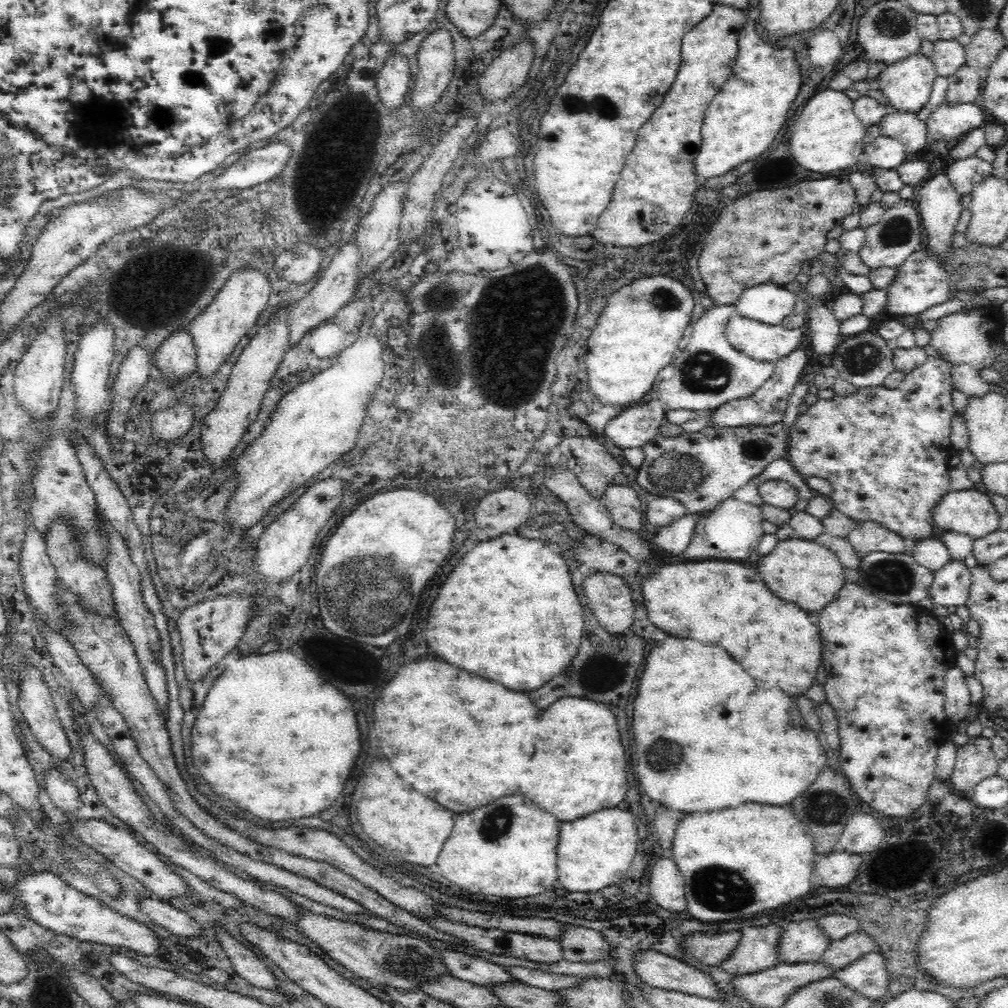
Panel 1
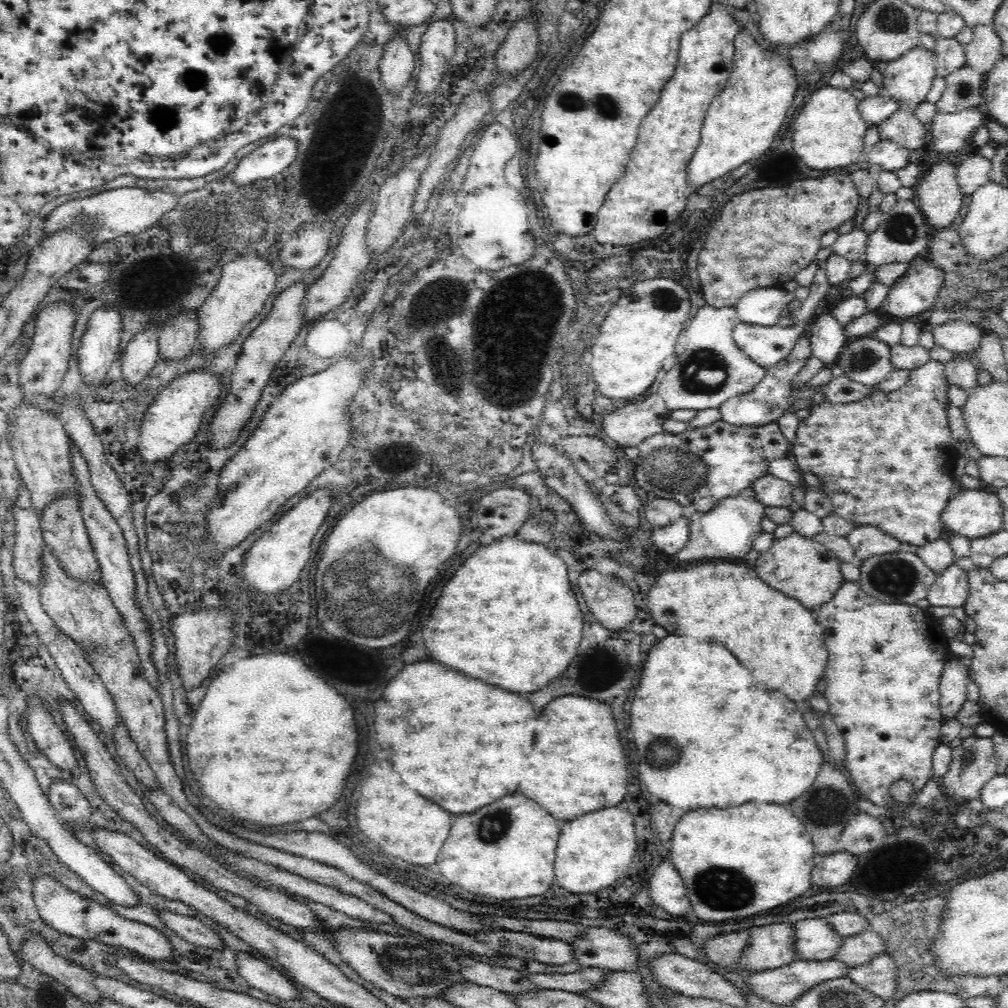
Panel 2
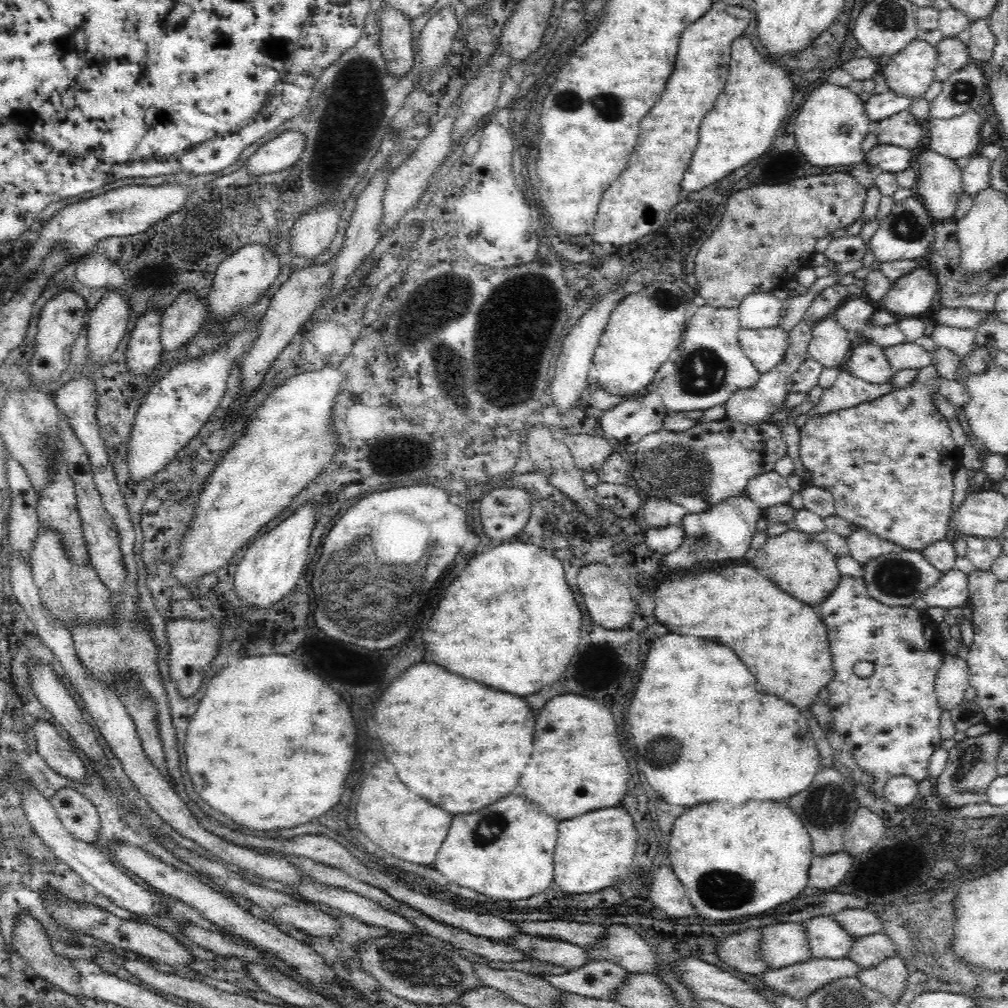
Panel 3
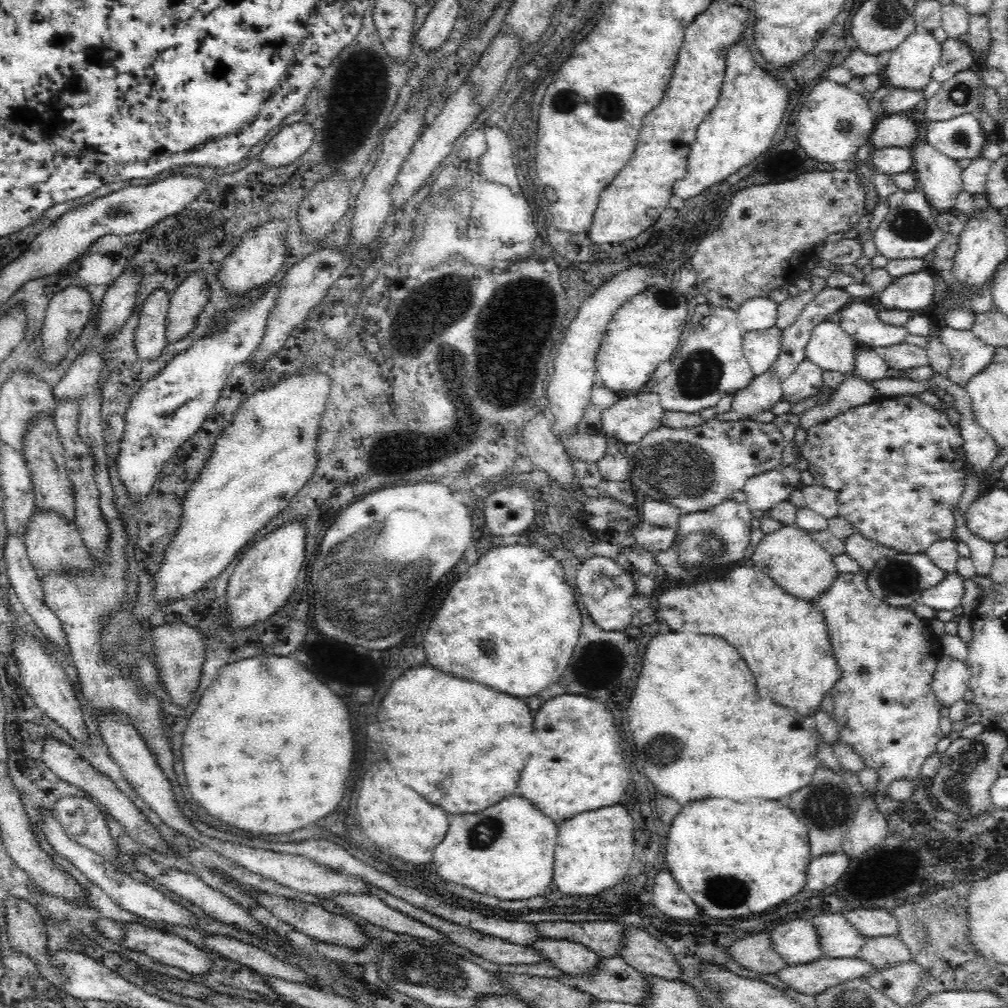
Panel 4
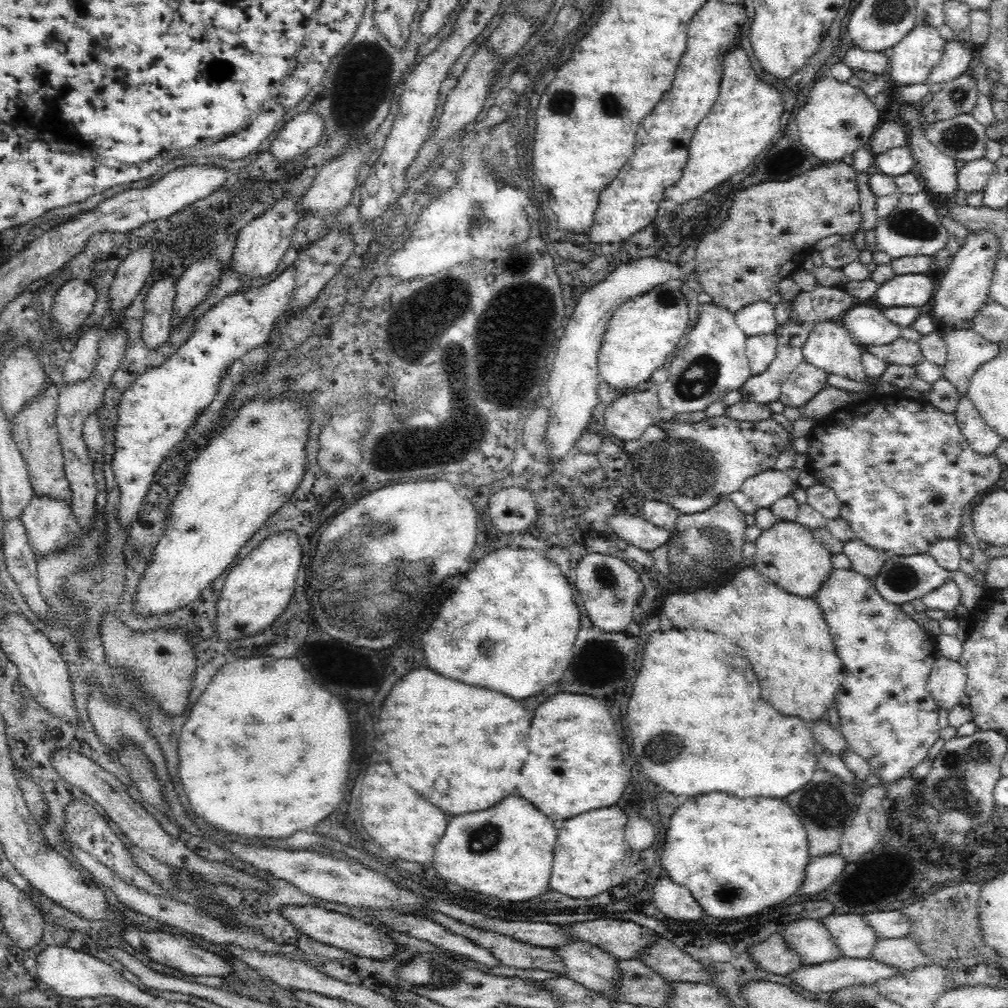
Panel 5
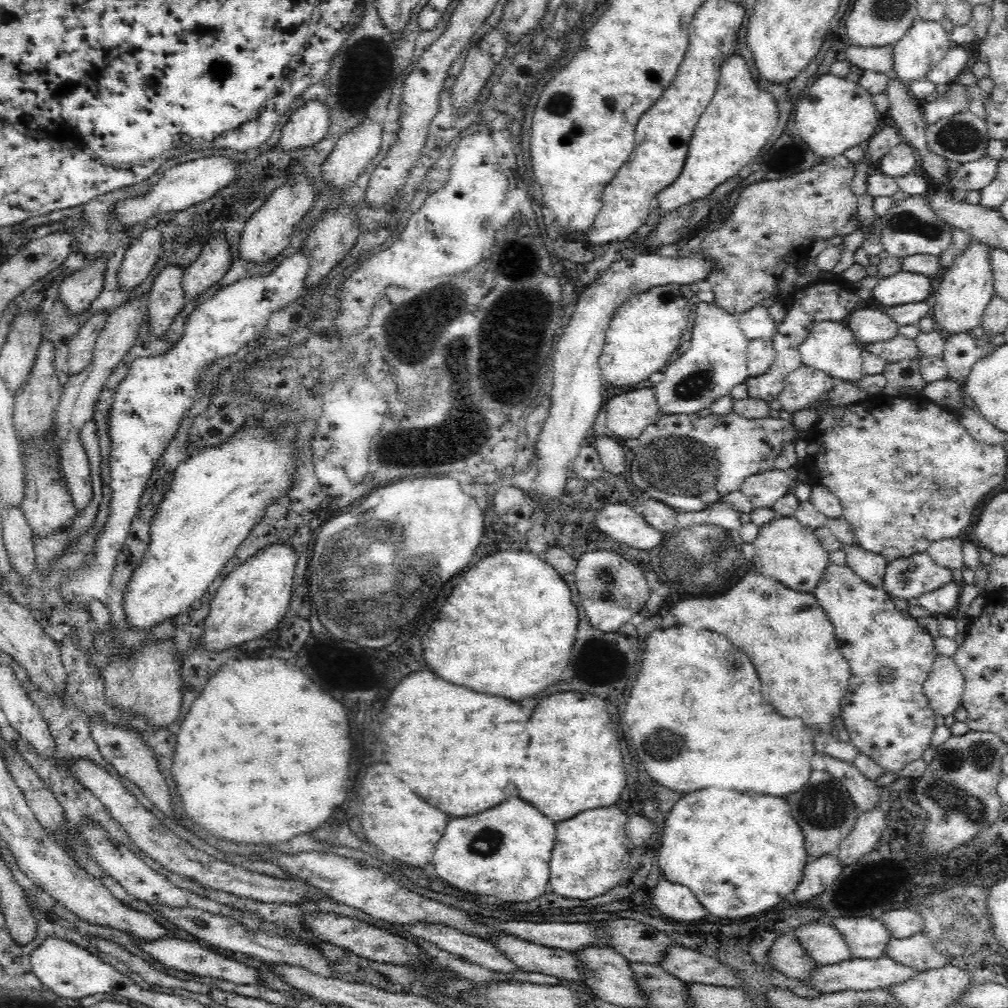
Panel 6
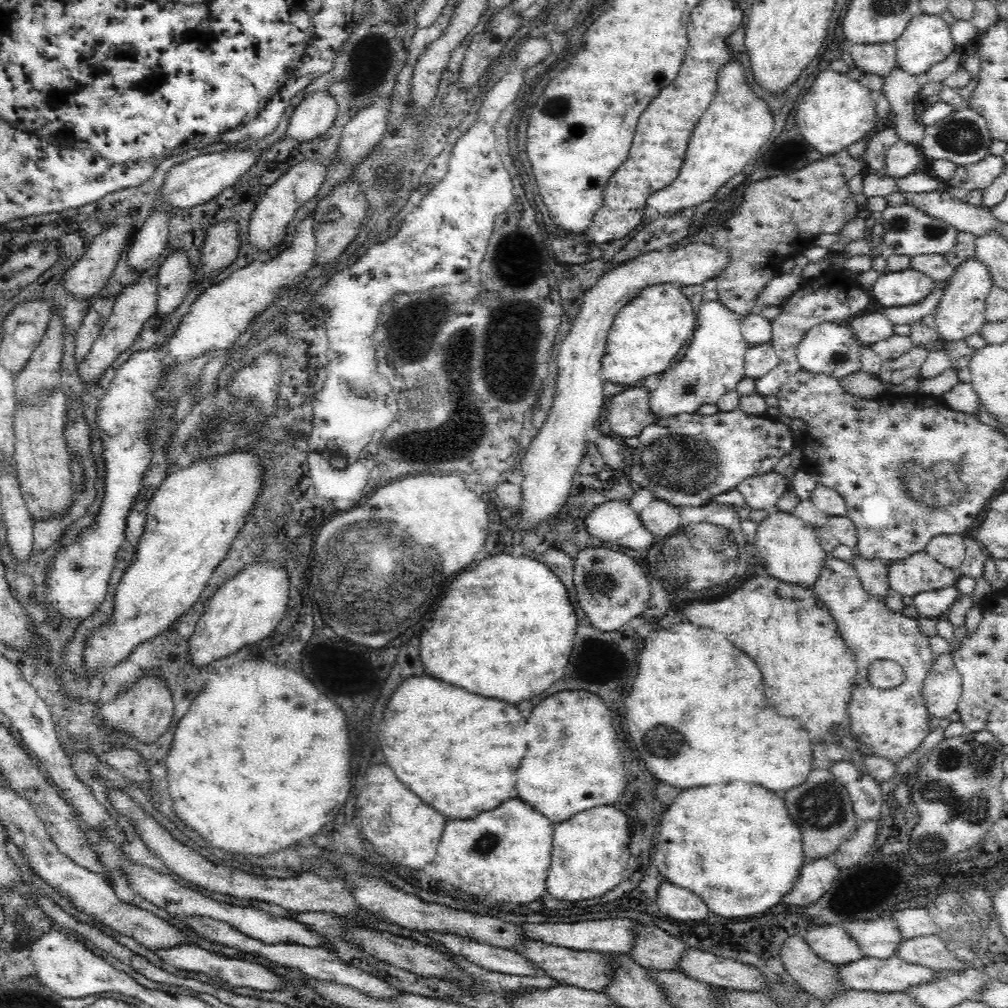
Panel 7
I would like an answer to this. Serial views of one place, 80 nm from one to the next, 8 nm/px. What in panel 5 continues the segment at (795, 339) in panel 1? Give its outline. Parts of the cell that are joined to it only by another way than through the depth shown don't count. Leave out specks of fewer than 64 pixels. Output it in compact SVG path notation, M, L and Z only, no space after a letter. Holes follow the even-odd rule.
M768 332L754 334L746 338L746 357L754 376L762 374L777 355L777 334Z

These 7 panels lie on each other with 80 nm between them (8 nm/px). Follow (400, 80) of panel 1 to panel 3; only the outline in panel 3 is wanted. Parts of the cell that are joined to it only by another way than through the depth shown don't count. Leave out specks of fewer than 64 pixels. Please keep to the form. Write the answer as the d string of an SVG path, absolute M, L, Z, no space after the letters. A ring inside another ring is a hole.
M384 7L379 12L381 51L388 71L394 78L407 75L414 64L410 21L390 7Z

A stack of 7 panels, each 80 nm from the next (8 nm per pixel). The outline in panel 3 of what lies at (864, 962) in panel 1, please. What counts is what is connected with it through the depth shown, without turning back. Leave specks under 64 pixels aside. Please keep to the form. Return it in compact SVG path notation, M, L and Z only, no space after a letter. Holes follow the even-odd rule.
M888 956L876 966L861 968L856 972L856 977L862 985L878 991L897 1004L906 984L906 965L902 963L900 957Z

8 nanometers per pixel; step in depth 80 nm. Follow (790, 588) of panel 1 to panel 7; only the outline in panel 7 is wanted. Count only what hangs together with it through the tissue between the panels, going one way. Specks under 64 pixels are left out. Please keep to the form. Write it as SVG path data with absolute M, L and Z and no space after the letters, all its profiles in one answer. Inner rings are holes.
M769 511L768 517L757 524L754 546L754 574L768 575L793 586L812 588L818 580L827 553L821 547L815 527L785 511Z

